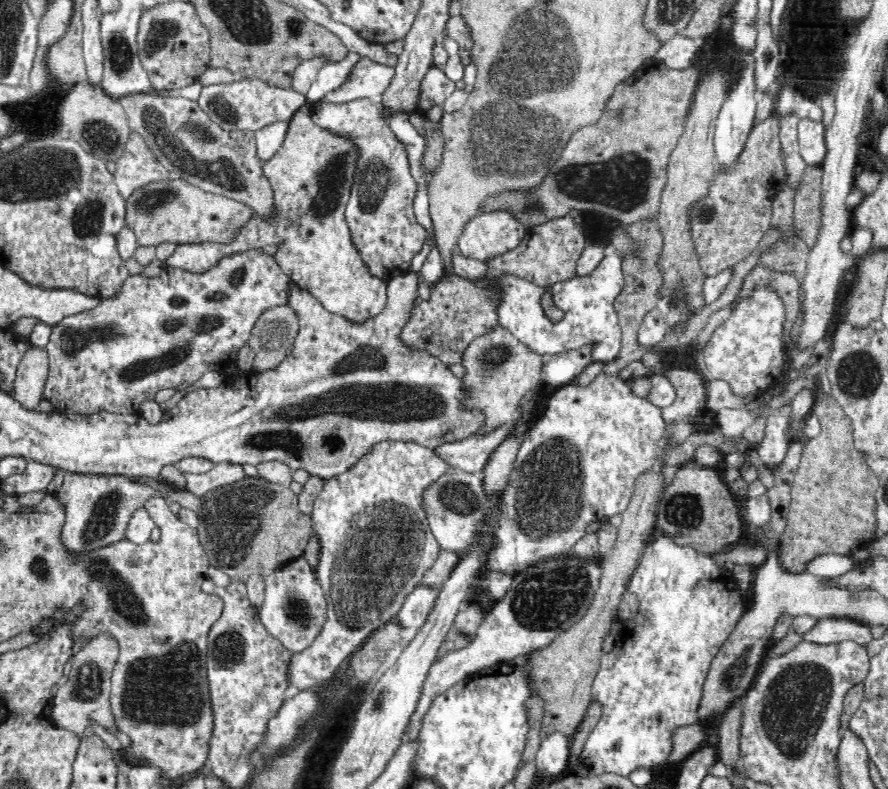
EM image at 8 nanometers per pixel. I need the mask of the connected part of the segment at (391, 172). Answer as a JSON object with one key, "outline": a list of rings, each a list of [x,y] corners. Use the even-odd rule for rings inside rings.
{"outline":[[[375,99],[345,103],[320,101],[311,107],[309,116],[314,124],[343,141],[350,141],[358,157],[345,217],[362,262],[369,267],[370,274],[378,275],[386,282],[410,273],[410,262],[426,240],[426,229],[418,223],[413,209],[417,183],[410,174],[408,144],[394,135]]]}

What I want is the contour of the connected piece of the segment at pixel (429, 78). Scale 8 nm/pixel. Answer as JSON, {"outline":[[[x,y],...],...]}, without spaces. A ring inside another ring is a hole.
{"outline":[[[432,65],[422,79],[416,108],[421,112],[425,112],[432,106],[440,104],[442,106],[443,102],[454,90],[455,82],[446,76],[445,68]]]}

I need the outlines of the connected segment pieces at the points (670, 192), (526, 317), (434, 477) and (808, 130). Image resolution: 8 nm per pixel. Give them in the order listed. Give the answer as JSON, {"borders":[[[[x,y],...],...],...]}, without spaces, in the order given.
{"borders":[[[[716,68],[696,86],[696,94],[692,96],[690,110],[686,114],[685,128],[680,140],[670,154],[667,168],[666,186],[662,189],[660,206],[657,214],[659,230],[662,233],[663,246],[658,260],[663,286],[659,290],[662,299],[670,302],[674,298],[674,290],[685,290],[686,302],[696,309],[704,304],[702,288],[706,275],[698,262],[697,251],[694,250],[693,235],[690,234],[689,210],[696,202],[709,193],[710,181],[713,180],[715,169],[714,136],[716,123],[722,105],[728,94],[730,76]]],[[[606,246],[605,257],[588,276],[574,276],[551,286],[549,295],[553,303],[564,311],[564,316],[559,321],[550,320],[540,303],[546,289],[508,273],[500,275],[497,284],[501,286],[501,297],[495,308],[500,327],[510,331],[515,338],[537,354],[552,356],[591,346],[592,363],[612,362],[621,348],[621,327],[614,309],[614,300],[624,288],[623,270],[620,266],[622,260],[622,256],[614,247]]],[[[384,441],[374,445],[372,452],[366,453],[361,461],[356,466],[352,466],[350,470],[346,470],[346,473],[338,474],[337,477],[327,480],[322,492],[318,494],[318,498],[315,498],[310,514],[313,522],[312,529],[320,540],[320,560],[318,560],[318,566],[316,566],[316,578],[319,580],[327,600],[327,620],[321,628],[320,634],[316,636],[314,642],[311,642],[310,646],[306,647],[306,650],[294,652],[290,656],[290,662],[286,664],[286,670],[283,671],[288,686],[294,686],[298,690],[306,690],[310,686],[331,680],[336,674],[336,670],[344,664],[344,660],[350,654],[352,655],[376,628],[388,624],[400,612],[405,596],[411,594],[421,584],[421,580],[426,576],[426,571],[430,570],[440,551],[438,541],[429,527],[429,519],[425,515],[425,490],[454,470],[456,469],[450,467],[450,464],[446,463],[446,460],[441,458],[440,454],[435,454],[432,449],[425,446],[404,441]]],[[[801,119],[798,126],[798,150],[803,152],[807,164],[820,164],[825,156],[825,130],[822,123]]]]}

